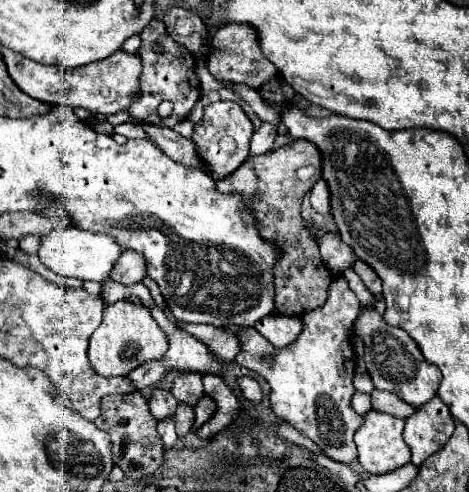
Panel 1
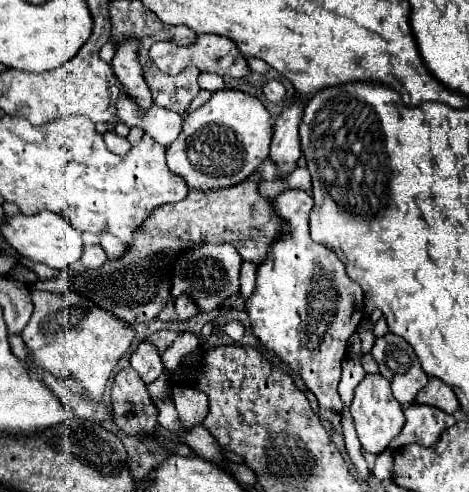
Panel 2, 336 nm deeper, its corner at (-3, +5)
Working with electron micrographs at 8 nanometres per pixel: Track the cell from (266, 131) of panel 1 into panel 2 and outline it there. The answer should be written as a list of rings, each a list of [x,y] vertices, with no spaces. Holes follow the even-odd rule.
[[[269,80],[265,86],[263,86],[263,94],[265,98],[271,102],[271,104],[281,104],[285,100],[285,86],[279,82],[279,80]]]

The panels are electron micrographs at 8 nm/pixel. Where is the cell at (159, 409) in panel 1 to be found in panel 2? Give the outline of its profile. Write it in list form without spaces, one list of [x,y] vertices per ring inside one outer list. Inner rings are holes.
[[[147,342],[139,344],[139,348],[133,352],[131,368],[141,376],[141,380],[145,384],[155,382],[161,376],[161,372],[165,370],[163,362],[161,362],[161,356],[157,354],[157,348],[147,344]]]

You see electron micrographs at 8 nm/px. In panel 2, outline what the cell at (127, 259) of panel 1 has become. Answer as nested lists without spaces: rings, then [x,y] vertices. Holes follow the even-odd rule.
[[[83,234],[83,244],[85,244],[85,250],[81,256],[83,268],[101,268],[107,262],[107,254],[99,246],[99,236]]]

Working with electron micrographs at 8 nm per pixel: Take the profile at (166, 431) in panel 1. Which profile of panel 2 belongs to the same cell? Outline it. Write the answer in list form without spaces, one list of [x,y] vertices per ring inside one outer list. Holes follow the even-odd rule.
[[[179,296],[179,298],[175,300],[175,312],[177,312],[177,320],[179,320],[179,322],[185,322],[187,318],[193,318],[193,316],[197,314],[197,306],[189,300],[189,296],[187,296],[187,298],[185,298],[185,296],[183,296],[183,298]]]

